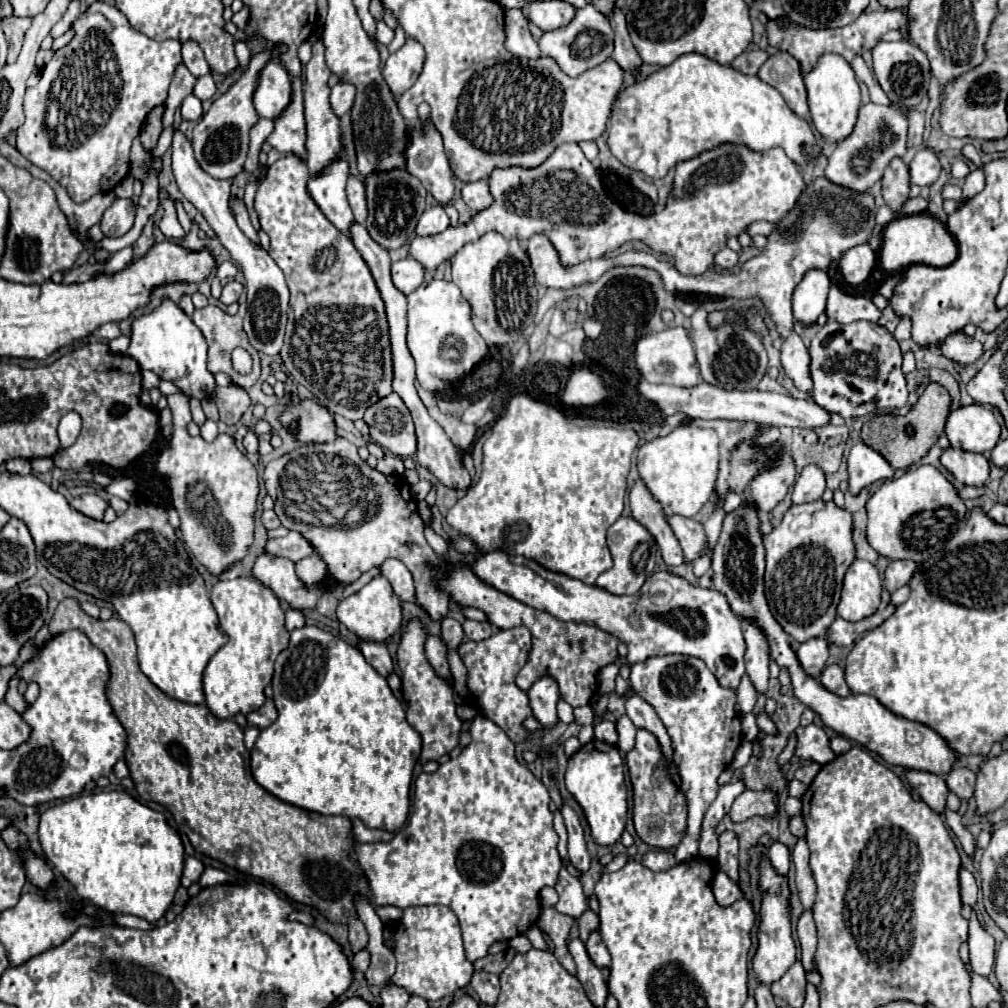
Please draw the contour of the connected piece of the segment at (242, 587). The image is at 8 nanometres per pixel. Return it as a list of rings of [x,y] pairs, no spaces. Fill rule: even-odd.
[[[251,578],[219,580],[211,588],[211,602],[219,616],[219,624],[229,636],[227,644],[209,660],[203,674],[203,688],[209,710],[217,718],[233,718],[235,714],[249,714],[265,702],[265,686],[273,676],[273,662],[283,648],[287,648],[289,632],[285,628],[285,612],[271,588]]]

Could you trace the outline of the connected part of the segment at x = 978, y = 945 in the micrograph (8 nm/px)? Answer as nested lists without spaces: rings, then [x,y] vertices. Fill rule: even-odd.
[[[973,909],[969,919],[969,958],[975,974],[989,976],[995,962],[995,940],[985,932]]]

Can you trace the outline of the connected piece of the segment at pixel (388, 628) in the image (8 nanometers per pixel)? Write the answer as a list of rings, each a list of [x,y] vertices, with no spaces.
[[[375,576],[371,582],[367,582],[357,594],[345,598],[339,602],[337,608],[337,618],[341,624],[345,624],[353,634],[357,634],[363,640],[373,640],[373,642],[385,642],[393,634],[399,632],[403,624],[403,614],[401,614],[401,602],[391,590],[391,584],[383,576]]]

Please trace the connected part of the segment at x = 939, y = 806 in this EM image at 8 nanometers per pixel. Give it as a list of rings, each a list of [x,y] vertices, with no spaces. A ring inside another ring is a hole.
[[[907,770],[907,782],[911,786],[913,792],[917,792],[917,796],[937,814],[941,814],[945,810],[945,802],[947,802],[947,784],[945,778],[939,774],[931,774],[931,772],[923,772],[923,770]]]

